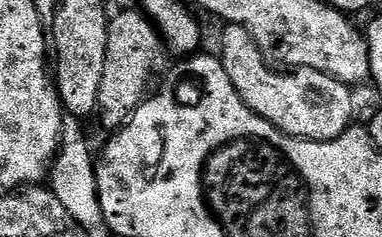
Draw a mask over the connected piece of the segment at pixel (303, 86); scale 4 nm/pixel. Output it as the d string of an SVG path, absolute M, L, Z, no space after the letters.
M240 25L223 26L220 58L236 91L248 107L284 133L312 141L332 141L355 122L351 88L331 75L307 67L293 73L275 69L262 56L252 33Z

